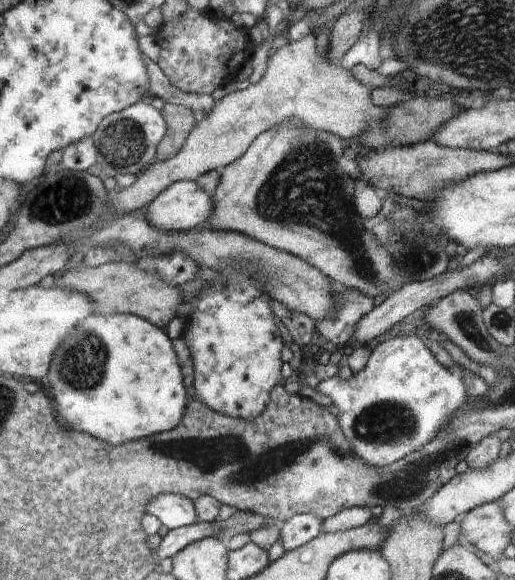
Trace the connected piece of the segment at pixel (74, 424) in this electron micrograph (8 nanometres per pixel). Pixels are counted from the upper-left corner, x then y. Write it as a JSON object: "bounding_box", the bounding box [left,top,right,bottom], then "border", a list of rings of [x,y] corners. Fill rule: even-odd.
{"bounding_box":[49,313,188,446],"border":[[[93,313],[60,347],[53,373],[49,373],[49,387],[69,429],[81,429],[118,446],[168,432],[180,423],[188,401],[177,354],[167,335],[145,318]]]}

